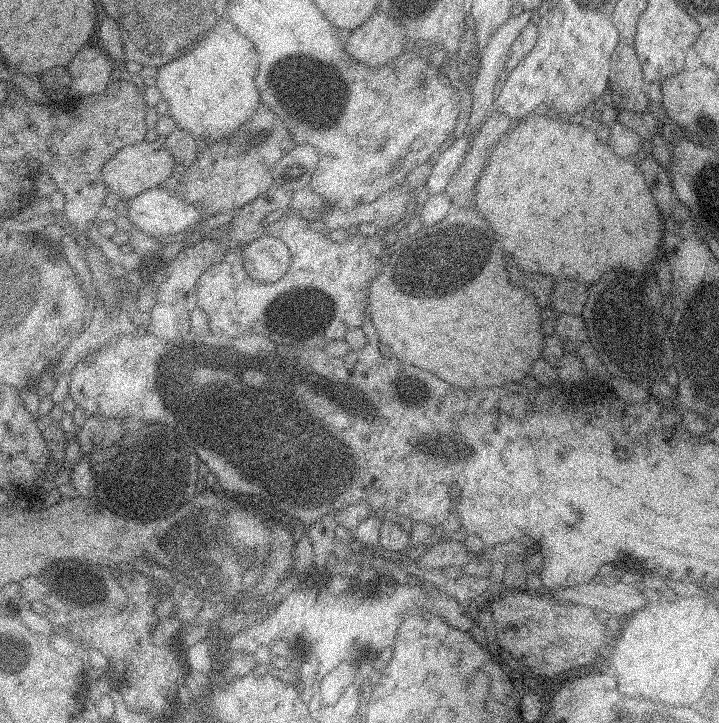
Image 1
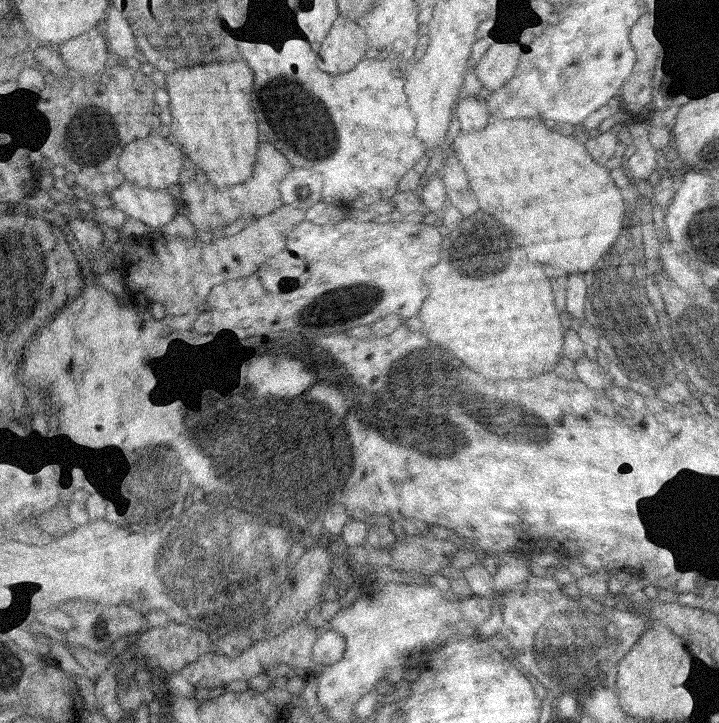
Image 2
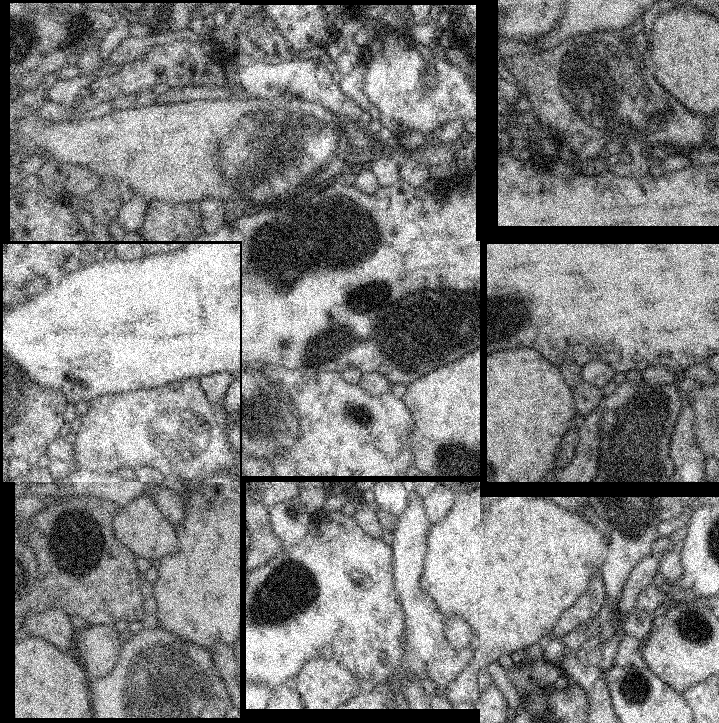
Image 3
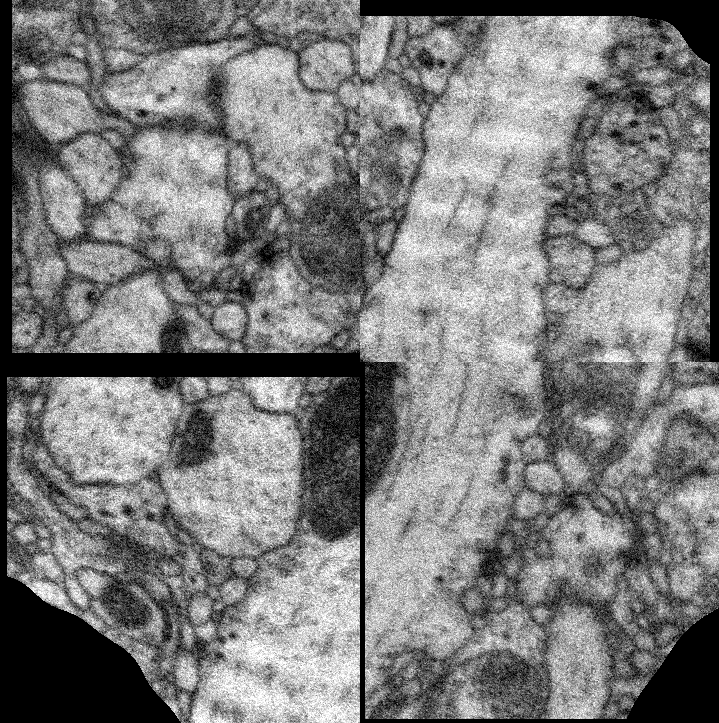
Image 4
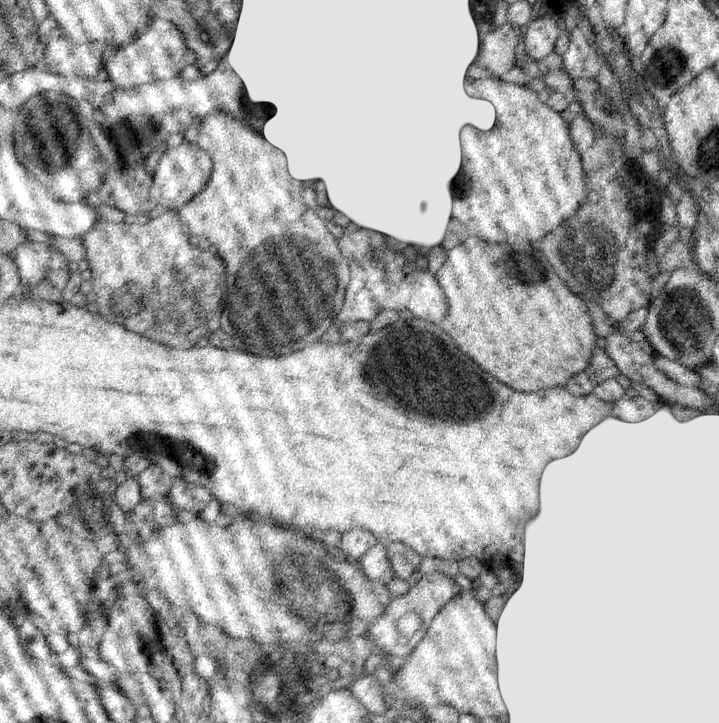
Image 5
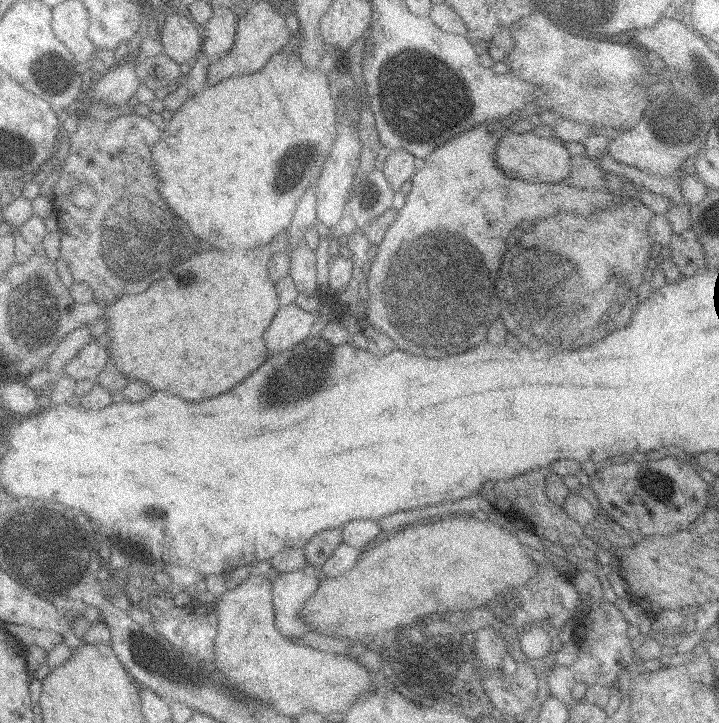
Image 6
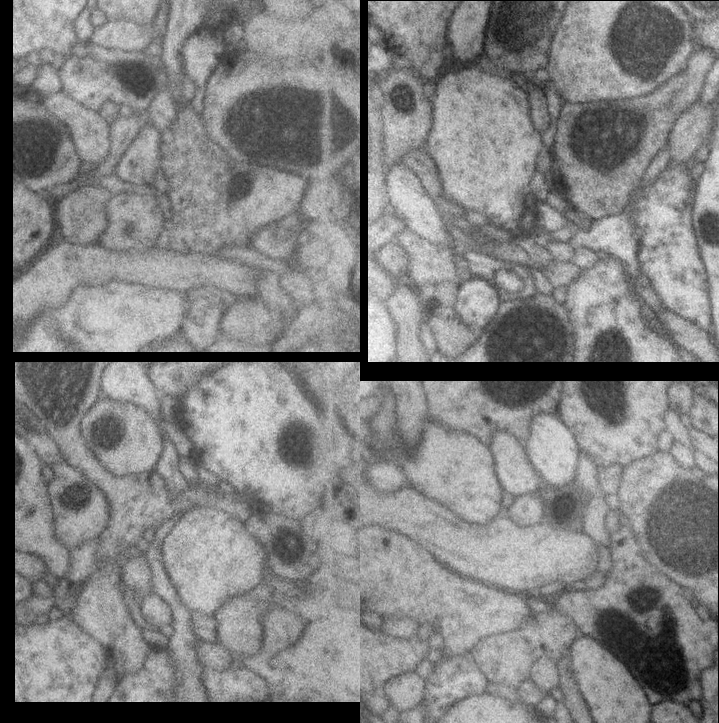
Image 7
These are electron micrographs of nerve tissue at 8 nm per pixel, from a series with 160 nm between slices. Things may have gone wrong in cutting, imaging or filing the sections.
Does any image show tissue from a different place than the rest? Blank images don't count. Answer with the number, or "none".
7

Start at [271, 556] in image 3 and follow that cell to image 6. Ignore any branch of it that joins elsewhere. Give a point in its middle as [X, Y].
[399, 166]

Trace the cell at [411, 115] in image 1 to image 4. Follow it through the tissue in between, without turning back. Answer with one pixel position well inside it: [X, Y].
[177, 186]

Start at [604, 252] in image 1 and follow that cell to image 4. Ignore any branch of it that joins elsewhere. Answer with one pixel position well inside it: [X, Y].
[113, 407]

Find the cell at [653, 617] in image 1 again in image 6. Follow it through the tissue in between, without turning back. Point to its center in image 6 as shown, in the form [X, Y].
[94, 718]

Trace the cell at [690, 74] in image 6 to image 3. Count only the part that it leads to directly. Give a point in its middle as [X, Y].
[56, 625]

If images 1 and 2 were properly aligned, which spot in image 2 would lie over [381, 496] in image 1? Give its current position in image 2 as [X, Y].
[363, 489]

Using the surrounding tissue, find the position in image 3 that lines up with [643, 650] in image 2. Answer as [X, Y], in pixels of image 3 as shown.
[673, 96]

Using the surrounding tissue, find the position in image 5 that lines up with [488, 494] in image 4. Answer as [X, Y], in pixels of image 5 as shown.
[419, 522]

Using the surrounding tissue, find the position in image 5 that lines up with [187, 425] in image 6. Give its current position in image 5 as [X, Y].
[533, 420]

